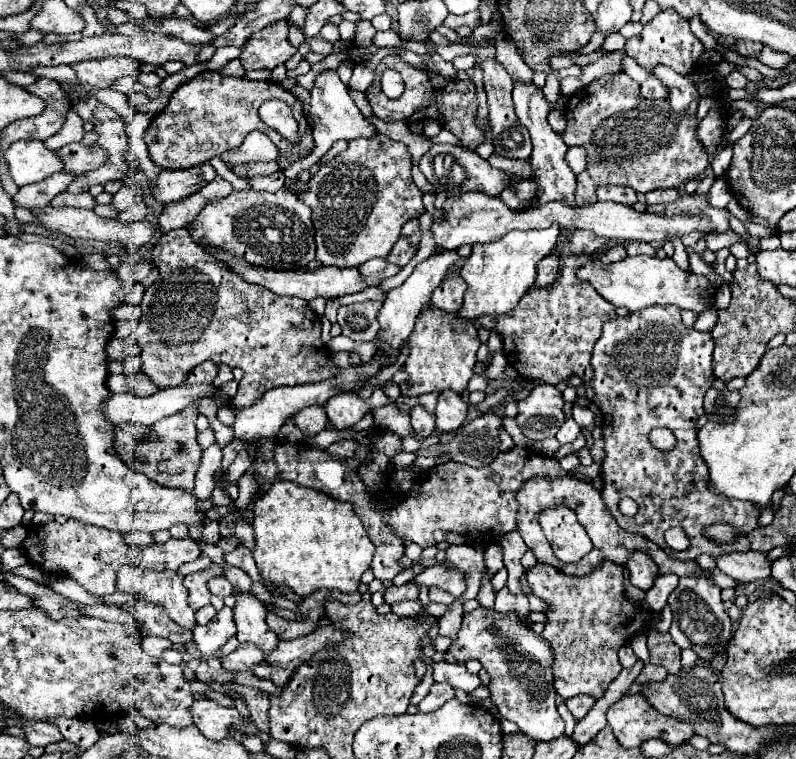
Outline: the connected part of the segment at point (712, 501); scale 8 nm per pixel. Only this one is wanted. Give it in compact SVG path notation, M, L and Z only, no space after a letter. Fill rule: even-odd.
M669 305L665 306L665 308L652 306L645 308L645 310L628 314L628 318L617 318L617 320L613 320L613 322L605 322L605 324L603 324L603 334L601 334L601 338L597 340L595 350L593 350L593 358L591 358L591 364L593 364L593 370L595 370L595 378L591 380L591 386L593 386L593 390L595 390L595 404L601 408L603 416L605 416L605 418L603 418L603 434L605 434L605 452L607 452L607 458L605 458L605 462L603 462L603 466L601 466L601 468L603 468L603 470L601 470L601 472L603 472L603 474L601 474L601 478L603 478L603 490L601 490L603 504L605 504L607 510L615 516L617 524L619 524L623 530L629 530L629 532L637 532L637 534L647 536L651 542L659 544L671 558L677 558L677 560L695 560L699 554L721 556L723 552L733 552L733 550L737 550L737 552L747 552L747 550L749 550L747 534L759 526L759 524L757 524L759 508L757 508L755 504L741 502L741 500L729 500L729 498L723 498L723 496L717 496L717 494L709 492L709 488L707 488L707 466L705 466L705 462L703 462L701 456L699 456L699 442L697 442L697 428L695 428L695 424L697 424L697 418L705 414L703 396L705 396L705 392L711 388L711 354L713 354L713 338L711 338L711 334L709 334L709 332L697 332L695 328L687 328L687 326L681 322L679 308L674 305ZM659 426L669 428L669 430L677 436L677 446L675 446L673 450L665 450L665 452L663 452L663 450L657 450L657 448L649 442L649 432L651 432L653 428L659 428ZM623 496L633 498L633 500L637 502L637 506L639 506L637 514L631 516L631 518L623 516L623 514L619 512L619 508L617 508L617 502L619 502L619 498L623 498ZM711 524L729 524L729 526L733 526L735 532L737 532L737 538L735 538L733 542L715 544L711 538L705 536L705 528L711 526ZM673 526L683 528L685 534L687 534L687 538L689 538L689 542L691 542L689 548L683 550L683 552L675 552L675 550L671 550L671 548L665 544L663 534L665 534L665 530L669 530L669 528L673 528Z

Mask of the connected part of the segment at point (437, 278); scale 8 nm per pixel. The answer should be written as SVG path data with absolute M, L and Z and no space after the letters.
M441 252L439 256L431 256L427 258L425 262L419 262L417 268L413 270L413 274L399 286L399 288L393 288L387 292L385 300L383 300L383 308L379 310L377 314L377 320L379 320L379 334L377 334L377 342L383 342L383 344L389 344L391 348L399 348L403 346L403 342L409 338L409 334L413 332L413 326L415 326L415 318L419 316L421 308L429 306L429 300L431 300L431 294L433 290L441 284L441 280L445 278L447 274L447 268L451 264L455 264L459 260L457 252Z

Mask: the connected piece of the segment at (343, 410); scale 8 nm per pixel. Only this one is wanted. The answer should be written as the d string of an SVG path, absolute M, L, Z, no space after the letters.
M377 390L369 400L361 400L355 394L337 394L333 400L327 400L325 412L335 428L345 430L357 424L367 410L375 410L383 404L389 404L389 400L381 390Z

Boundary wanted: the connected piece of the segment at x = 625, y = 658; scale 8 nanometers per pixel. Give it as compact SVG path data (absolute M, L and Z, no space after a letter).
M623 646L623 648L619 650L619 662L621 662L623 668L631 668L631 666L637 662L637 656L633 654L631 646Z

